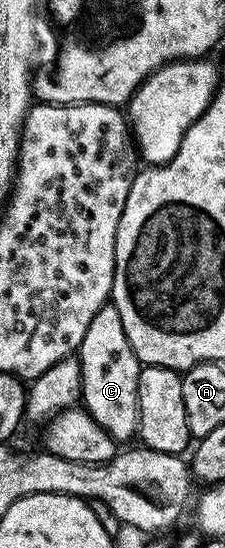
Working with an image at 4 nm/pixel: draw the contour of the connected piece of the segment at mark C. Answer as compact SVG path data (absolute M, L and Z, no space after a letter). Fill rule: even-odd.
M112 304L104 305L96 316L92 316L92 324L88 324L88 332L84 332L84 340L76 351L79 364L82 365L82 401L87 414L107 430L115 440L134 438L138 424L138 372L140 363L132 344L128 344L128 336L124 332L124 324L120 324L120 312Z

